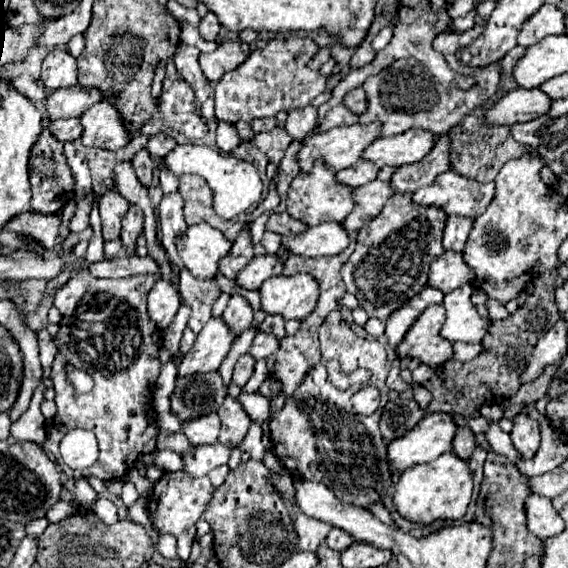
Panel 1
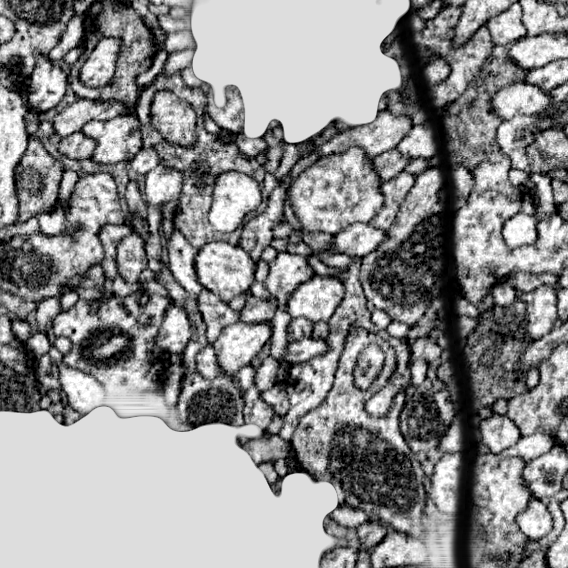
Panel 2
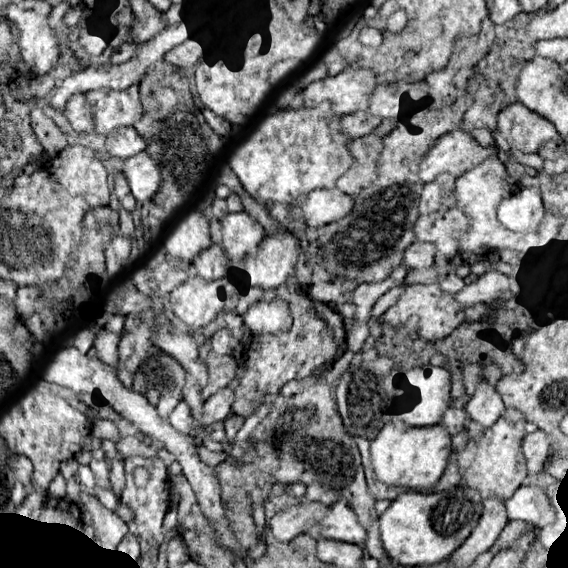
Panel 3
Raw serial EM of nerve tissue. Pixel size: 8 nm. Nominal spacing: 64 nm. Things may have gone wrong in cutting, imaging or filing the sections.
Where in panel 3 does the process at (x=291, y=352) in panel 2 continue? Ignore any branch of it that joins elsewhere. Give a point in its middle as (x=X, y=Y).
(x=267, y=317)

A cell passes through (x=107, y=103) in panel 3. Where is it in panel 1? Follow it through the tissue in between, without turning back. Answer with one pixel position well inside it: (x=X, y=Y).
(x=102, y=128)

